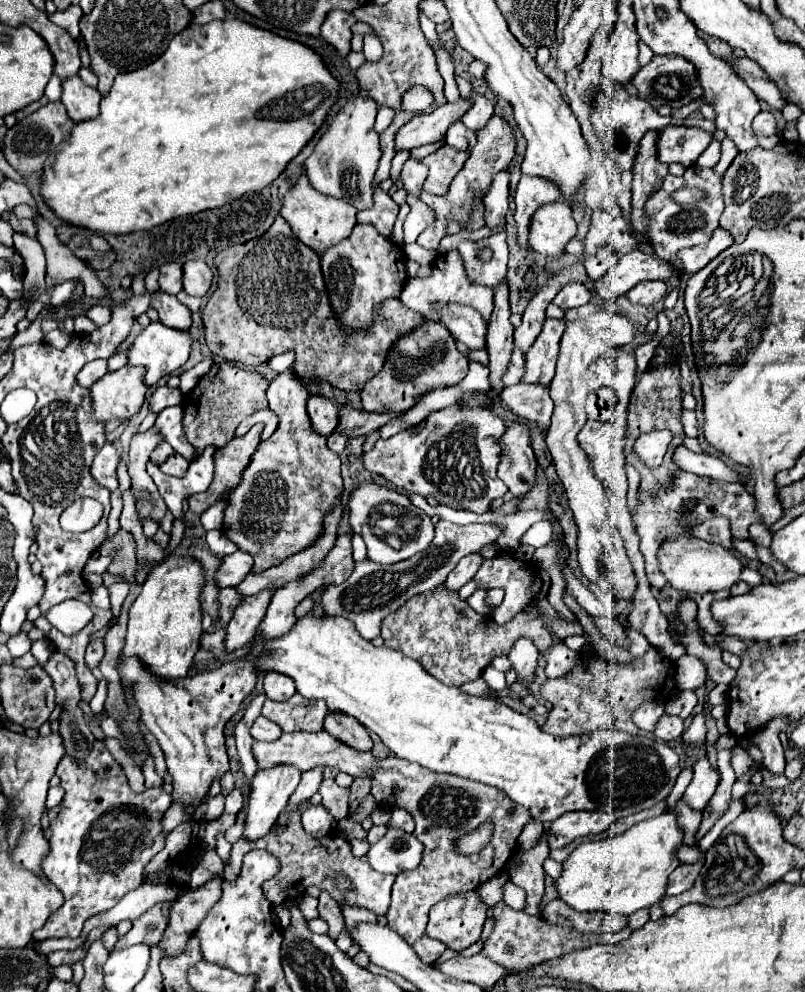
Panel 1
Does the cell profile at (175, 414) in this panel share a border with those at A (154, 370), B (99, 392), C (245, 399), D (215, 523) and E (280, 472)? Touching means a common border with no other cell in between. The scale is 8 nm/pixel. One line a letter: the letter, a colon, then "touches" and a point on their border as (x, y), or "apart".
A: apart
B: apart
C: touches (184, 432)
D: apart
E: apart

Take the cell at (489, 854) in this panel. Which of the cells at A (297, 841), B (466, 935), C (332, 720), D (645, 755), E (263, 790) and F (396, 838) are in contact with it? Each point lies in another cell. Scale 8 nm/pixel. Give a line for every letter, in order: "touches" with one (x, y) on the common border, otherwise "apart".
A: touches (390, 895)
B: touches (429, 911)
C: touches (345, 743)
D: touches (466, 779)
E: touches (279, 766)
F: touches (422, 856)

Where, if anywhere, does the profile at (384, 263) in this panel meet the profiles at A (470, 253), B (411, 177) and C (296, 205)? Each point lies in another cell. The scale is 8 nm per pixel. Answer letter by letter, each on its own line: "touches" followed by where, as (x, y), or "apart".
A: apart
B: apart
C: touches (340, 240)

